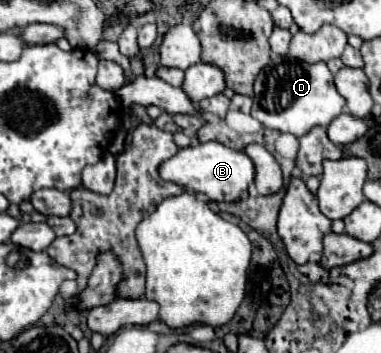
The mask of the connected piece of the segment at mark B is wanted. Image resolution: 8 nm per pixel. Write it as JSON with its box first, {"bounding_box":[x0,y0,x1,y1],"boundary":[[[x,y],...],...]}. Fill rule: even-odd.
{"bounding_box":[158,141,256,203],"boundary":[[[216,141],[178,149],[178,153],[174,157],[170,157],[168,161],[164,161],[158,171],[164,181],[178,183],[184,189],[202,191],[208,195],[208,199],[218,201],[218,203],[240,201],[248,193],[248,187],[254,183],[254,175],[256,175],[254,163],[246,153],[224,147],[222,143],[216,143]]]}

